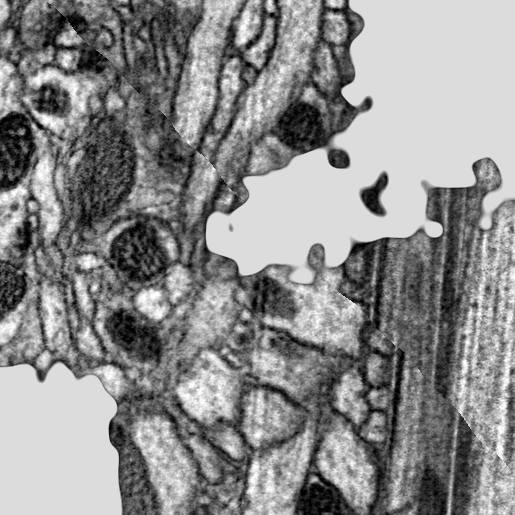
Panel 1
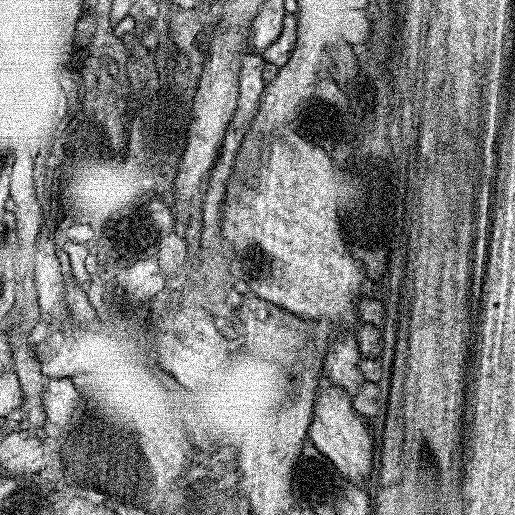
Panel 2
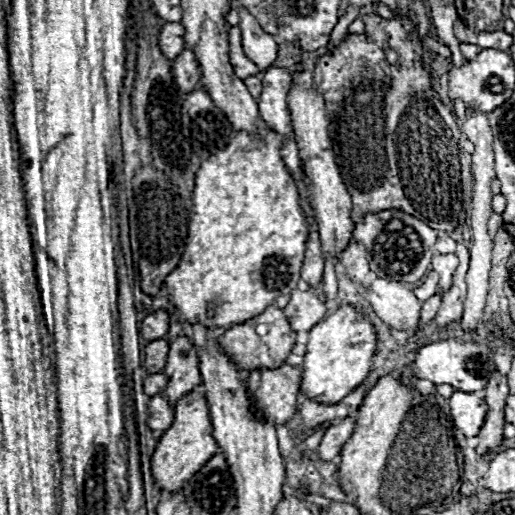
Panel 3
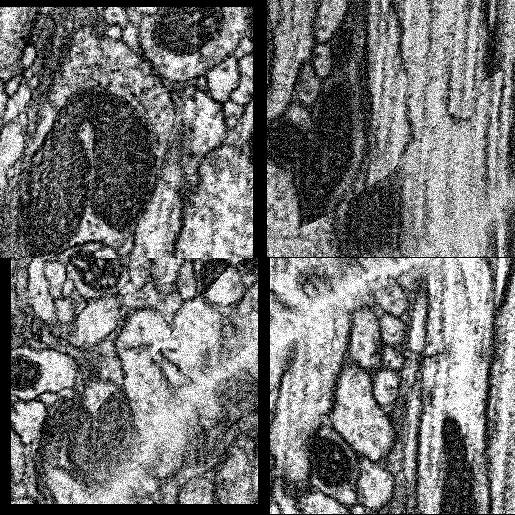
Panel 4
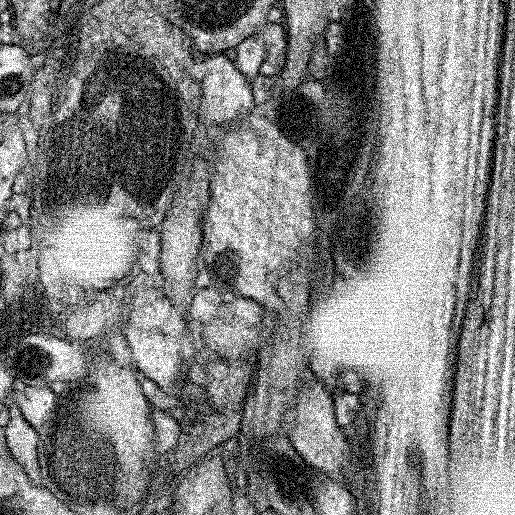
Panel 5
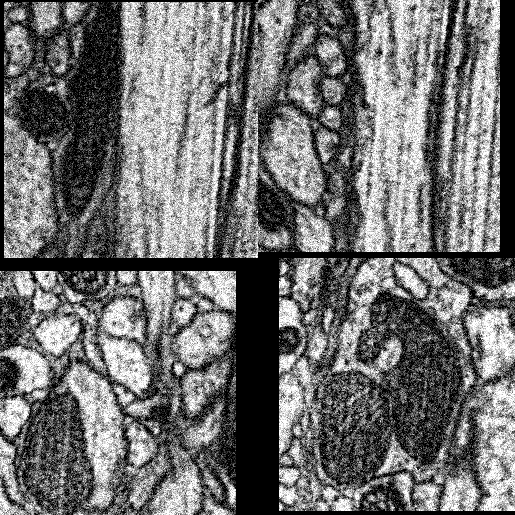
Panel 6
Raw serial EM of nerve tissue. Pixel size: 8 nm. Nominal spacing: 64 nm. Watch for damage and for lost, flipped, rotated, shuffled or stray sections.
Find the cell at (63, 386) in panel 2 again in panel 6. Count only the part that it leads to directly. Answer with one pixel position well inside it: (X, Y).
(11, 413)

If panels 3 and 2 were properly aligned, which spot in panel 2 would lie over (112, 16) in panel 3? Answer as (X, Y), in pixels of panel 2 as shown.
(411, 2)

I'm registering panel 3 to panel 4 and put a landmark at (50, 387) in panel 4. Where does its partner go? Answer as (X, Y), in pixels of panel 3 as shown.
(450, 377)

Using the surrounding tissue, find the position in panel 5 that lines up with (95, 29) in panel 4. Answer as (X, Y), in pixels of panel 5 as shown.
(125, 1)

